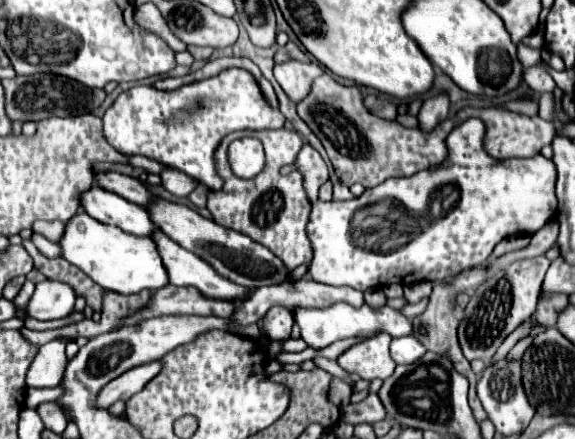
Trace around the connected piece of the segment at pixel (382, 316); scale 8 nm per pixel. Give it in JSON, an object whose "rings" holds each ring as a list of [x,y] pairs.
{"rings":[[[334,304],[330,308],[298,308],[294,312],[296,312],[296,322],[300,326],[300,332],[302,332],[302,340],[314,350],[322,350],[342,338],[372,336],[376,332],[388,332],[392,338],[412,334],[412,322],[406,320],[398,310],[392,310],[388,306],[374,312],[366,304],[362,308],[352,308],[350,304]]]}

